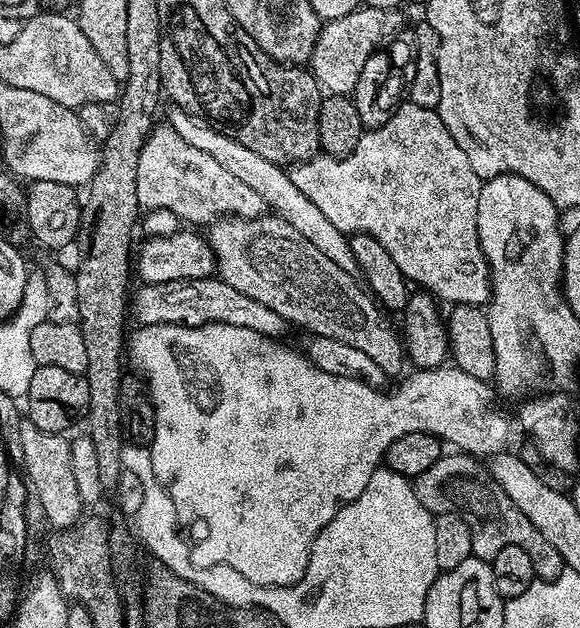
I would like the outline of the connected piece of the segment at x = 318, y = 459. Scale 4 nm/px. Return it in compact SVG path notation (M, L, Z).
M209 322L206 326L177 326L176 324L160 324L159 326L139 325L138 331L128 338L128 362L145 381L155 418L154 439L149 444L152 456L152 468L156 472L156 480L172 496L172 504L178 513L179 523L203 522L206 534L210 538L202 538L192 546L192 562L195 567L209 568L220 566L227 571L235 570L238 578L248 580L257 586L295 586L303 576L310 563L310 549L314 546L316 536L334 519L342 506L354 502L364 488L368 488L368 480L372 480L372 472L383 465L386 449L400 440L400 436L408 436L412 432L434 434L443 443L452 445L461 453L477 456L486 460L495 454L501 454L510 442L510 422L494 407L490 399L490 390L483 379L468 376L460 367L443 364L434 370L414 370L407 382L402 382L391 394L381 394L381 389L370 386L355 376L332 376L311 364L305 353L288 350L277 346L277 341L265 338L262 334L252 332L248 328L236 328L234 324L216 324Z

